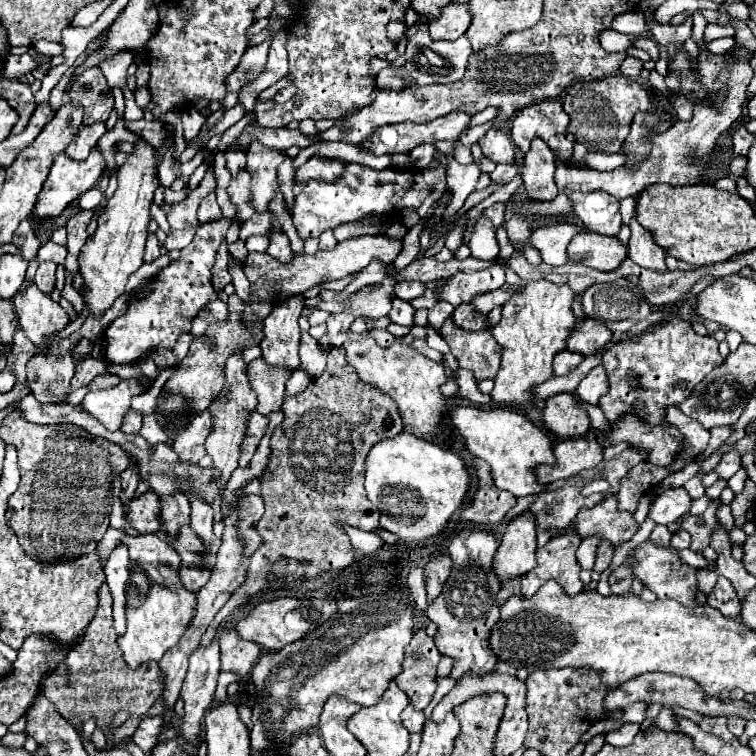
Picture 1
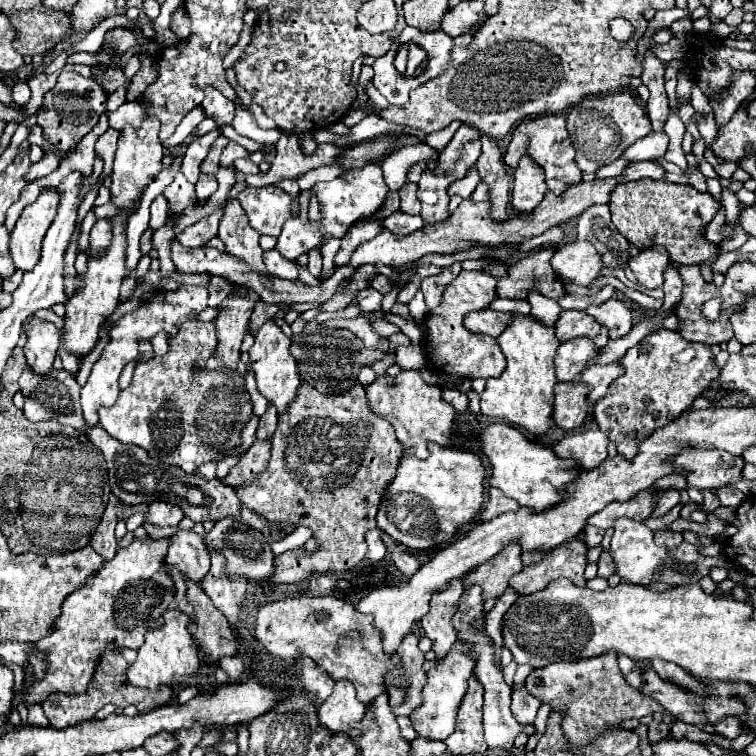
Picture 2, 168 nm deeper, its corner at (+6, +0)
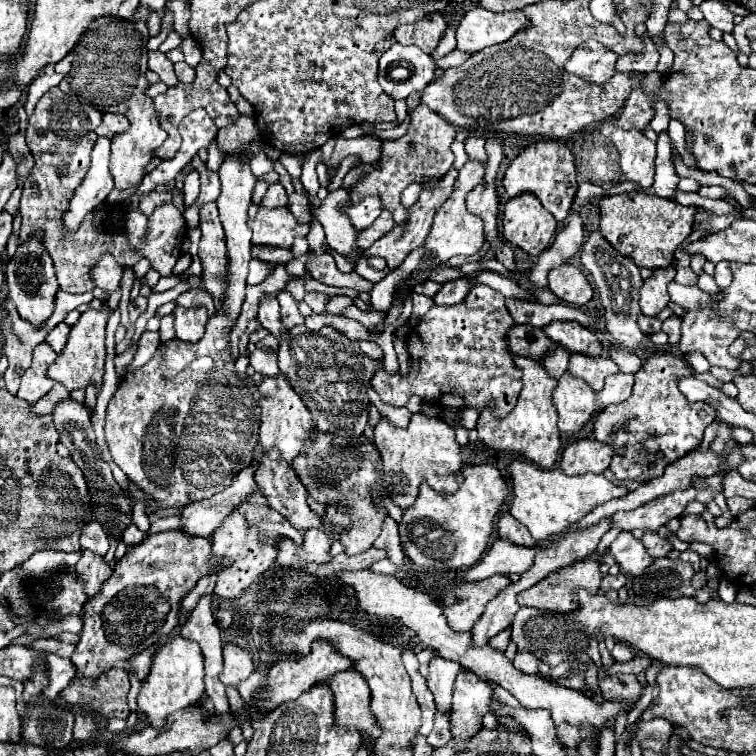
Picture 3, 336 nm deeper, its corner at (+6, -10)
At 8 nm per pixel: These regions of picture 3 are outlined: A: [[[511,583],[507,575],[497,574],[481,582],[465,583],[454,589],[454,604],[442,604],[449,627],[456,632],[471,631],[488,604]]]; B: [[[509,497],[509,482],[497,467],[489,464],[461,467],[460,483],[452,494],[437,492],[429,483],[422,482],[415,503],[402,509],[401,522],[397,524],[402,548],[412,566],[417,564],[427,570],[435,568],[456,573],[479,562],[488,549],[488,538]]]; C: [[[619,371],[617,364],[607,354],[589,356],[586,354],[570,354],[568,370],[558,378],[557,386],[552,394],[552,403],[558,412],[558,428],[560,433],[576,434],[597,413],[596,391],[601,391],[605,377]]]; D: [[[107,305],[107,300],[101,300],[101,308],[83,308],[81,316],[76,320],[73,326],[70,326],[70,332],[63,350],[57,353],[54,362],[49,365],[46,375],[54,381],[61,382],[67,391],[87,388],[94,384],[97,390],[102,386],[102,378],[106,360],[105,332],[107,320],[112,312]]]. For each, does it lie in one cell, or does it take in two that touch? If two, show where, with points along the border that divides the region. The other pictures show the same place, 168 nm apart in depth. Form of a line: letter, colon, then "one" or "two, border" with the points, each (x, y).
A: one
B: one
C: two, border (567, 372), (582, 379), (595, 391)
D: one

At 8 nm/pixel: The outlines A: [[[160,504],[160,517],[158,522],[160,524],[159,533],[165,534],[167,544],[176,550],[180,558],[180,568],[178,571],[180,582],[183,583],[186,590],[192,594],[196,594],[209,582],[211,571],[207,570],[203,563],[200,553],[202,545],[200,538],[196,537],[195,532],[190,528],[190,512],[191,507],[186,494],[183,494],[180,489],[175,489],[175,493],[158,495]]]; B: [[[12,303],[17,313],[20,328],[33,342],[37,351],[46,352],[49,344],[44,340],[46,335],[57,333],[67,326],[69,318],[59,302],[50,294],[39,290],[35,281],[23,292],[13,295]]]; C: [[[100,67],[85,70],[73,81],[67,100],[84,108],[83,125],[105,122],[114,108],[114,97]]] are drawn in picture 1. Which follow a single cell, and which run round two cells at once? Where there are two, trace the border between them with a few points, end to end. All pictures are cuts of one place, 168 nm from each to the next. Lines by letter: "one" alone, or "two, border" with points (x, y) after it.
A: two, border (160, 517), (164, 521), (165, 527), (171, 533), (174, 533), (184, 524), (189, 525)
B: one
C: one

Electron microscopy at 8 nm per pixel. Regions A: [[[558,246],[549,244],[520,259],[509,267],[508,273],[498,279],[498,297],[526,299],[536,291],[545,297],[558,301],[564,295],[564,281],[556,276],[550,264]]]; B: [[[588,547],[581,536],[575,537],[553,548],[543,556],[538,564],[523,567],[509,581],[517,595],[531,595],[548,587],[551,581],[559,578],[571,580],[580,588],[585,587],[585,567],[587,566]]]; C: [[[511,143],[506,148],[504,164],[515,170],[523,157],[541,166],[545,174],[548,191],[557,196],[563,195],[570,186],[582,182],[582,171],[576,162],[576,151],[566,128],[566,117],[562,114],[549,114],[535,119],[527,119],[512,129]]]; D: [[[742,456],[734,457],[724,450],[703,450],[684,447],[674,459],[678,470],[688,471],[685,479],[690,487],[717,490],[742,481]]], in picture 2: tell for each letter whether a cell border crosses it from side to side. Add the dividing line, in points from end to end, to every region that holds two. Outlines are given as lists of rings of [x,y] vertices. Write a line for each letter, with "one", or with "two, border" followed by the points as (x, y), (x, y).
A: one
B: one
C: one
D: one

